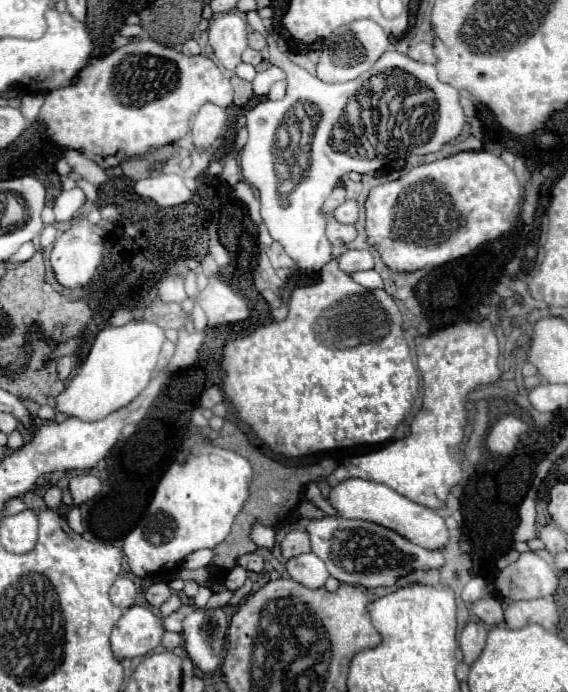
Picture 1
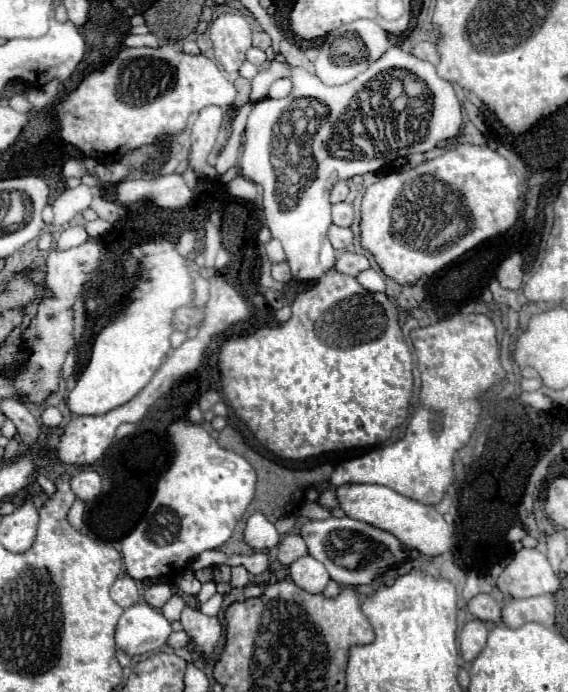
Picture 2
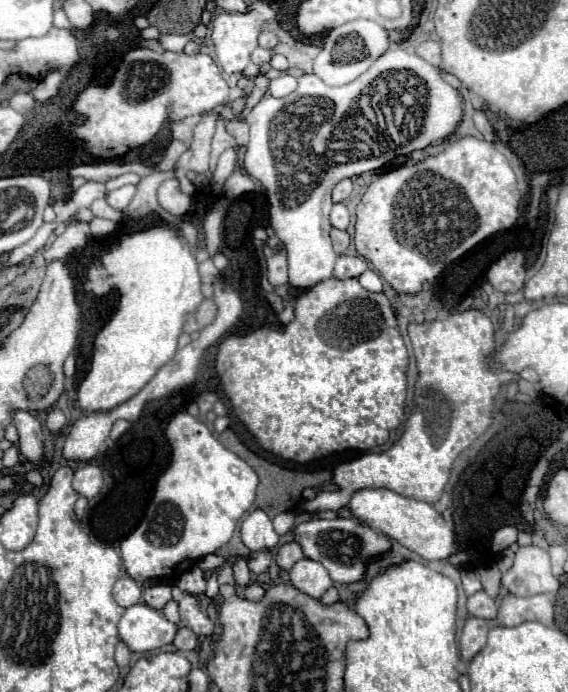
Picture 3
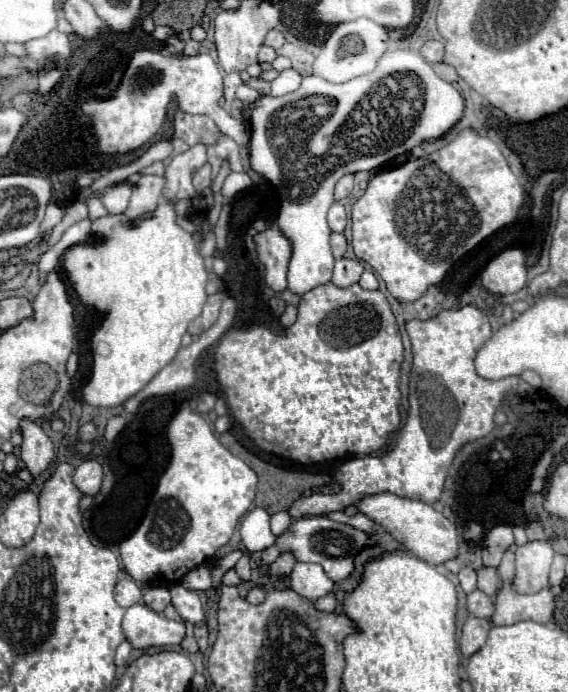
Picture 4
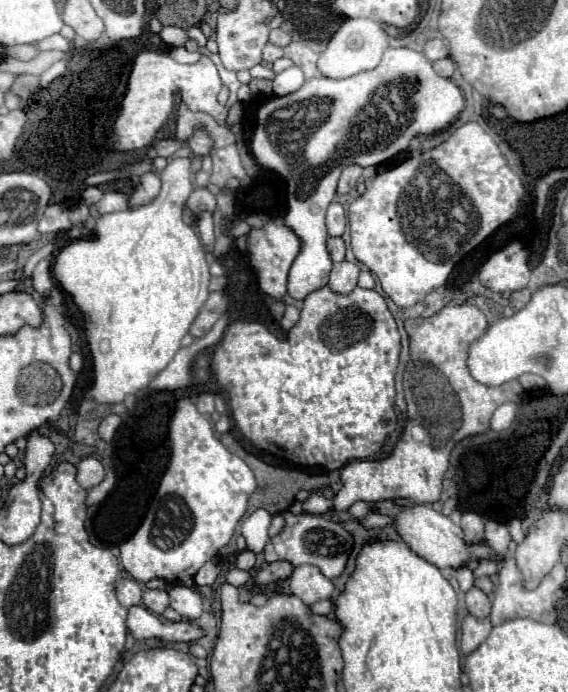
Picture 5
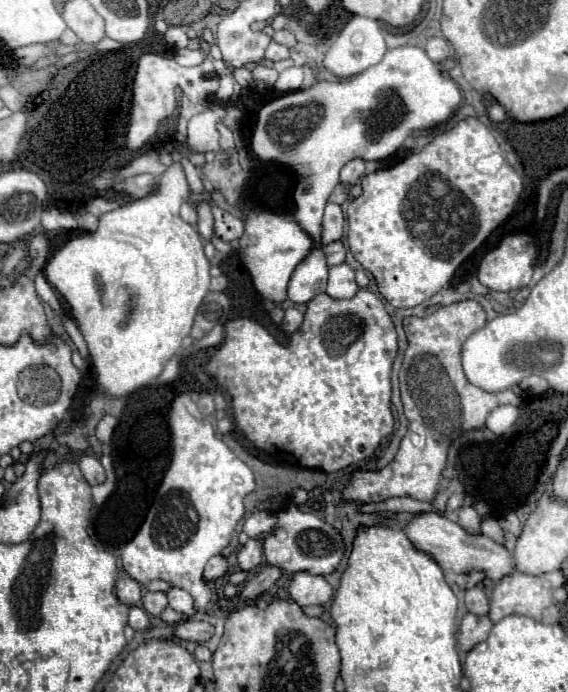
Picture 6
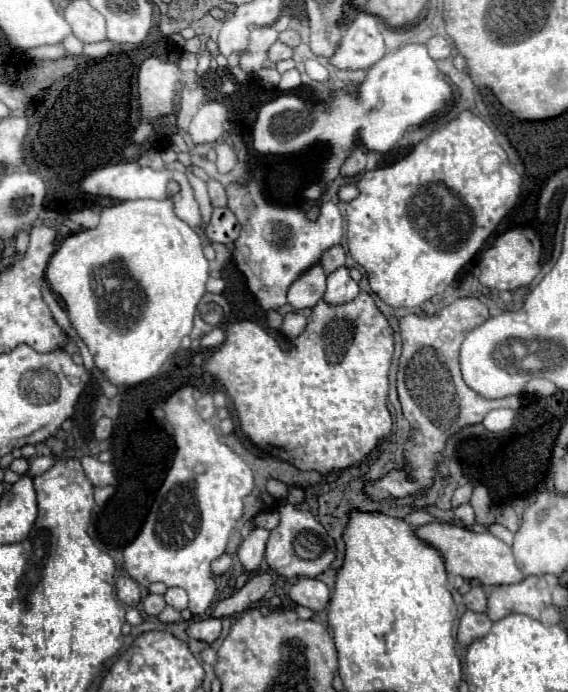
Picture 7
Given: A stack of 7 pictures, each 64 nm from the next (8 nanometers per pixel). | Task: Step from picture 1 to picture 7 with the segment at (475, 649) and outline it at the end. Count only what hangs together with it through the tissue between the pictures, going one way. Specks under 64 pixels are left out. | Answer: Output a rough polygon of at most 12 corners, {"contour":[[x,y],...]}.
{"contour":[[466,610],[458,626],[458,642],[468,646],[492,628],[486,614]]}

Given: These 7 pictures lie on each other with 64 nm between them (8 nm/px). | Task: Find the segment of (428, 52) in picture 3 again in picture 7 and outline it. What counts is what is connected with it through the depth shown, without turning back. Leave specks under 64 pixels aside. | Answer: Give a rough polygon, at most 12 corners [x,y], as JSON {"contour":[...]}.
{"contour":[[442,36],[428,40],[428,52],[434,60],[452,54],[452,42]]}

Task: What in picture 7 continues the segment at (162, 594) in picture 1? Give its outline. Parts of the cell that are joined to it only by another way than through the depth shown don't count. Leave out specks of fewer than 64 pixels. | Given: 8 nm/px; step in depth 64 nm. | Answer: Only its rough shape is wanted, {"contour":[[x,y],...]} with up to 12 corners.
{"contour":[[148,594],[144,612],[158,616],[166,602],[158,594]]}

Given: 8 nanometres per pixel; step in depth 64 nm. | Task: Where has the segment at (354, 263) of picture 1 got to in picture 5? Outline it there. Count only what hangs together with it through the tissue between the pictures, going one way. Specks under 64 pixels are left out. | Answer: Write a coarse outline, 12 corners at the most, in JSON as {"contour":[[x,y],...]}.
{"contour":[[338,262],[330,272],[330,290],[350,294],[360,268]]}

